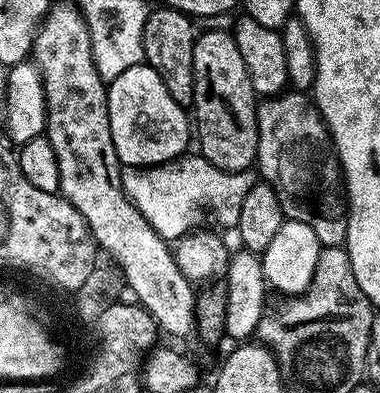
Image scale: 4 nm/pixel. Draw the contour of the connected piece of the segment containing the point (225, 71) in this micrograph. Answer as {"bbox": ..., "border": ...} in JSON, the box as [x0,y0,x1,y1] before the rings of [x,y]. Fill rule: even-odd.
{"bbox":[191,29,258,173],"border":[[[204,29],[194,43],[194,99],[191,103],[191,108],[196,109],[194,141],[200,144],[199,156],[227,173],[253,168],[258,151],[257,104],[258,95],[250,83],[250,71],[246,71],[246,62],[242,59],[242,51],[238,51],[235,36],[226,30]]]}

